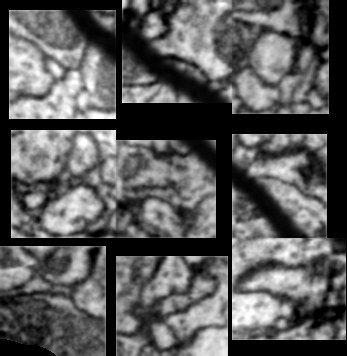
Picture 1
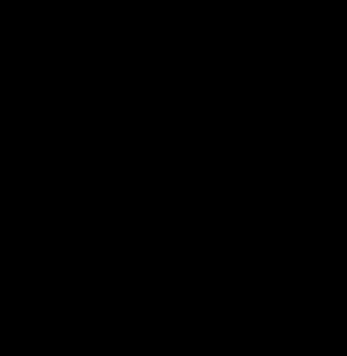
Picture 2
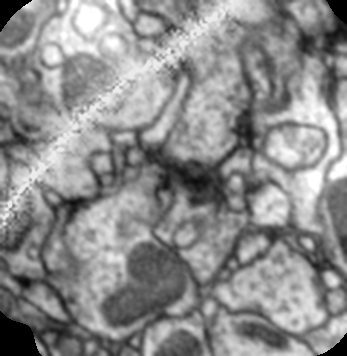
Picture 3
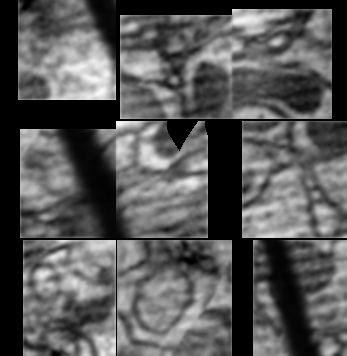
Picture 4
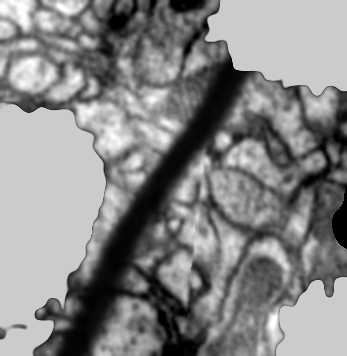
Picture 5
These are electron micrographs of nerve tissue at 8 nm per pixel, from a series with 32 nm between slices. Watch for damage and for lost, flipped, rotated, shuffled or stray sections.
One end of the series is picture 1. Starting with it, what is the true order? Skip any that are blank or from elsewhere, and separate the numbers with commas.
1, 5, 4, 3

